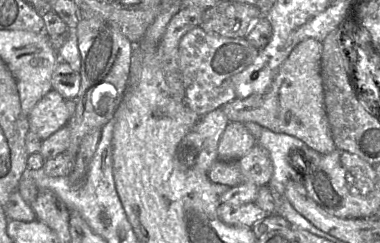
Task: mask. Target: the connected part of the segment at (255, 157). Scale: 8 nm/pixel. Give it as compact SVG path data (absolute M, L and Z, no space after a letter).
M258 143L239 161L243 182L259 188L268 185L273 175L273 165L269 153Z

